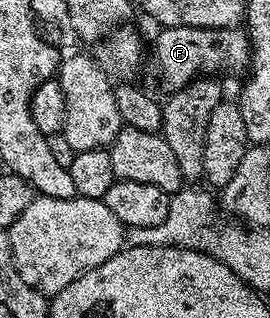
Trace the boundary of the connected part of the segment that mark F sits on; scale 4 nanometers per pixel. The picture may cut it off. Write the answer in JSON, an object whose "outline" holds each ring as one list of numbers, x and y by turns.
{"outline":[[179,26,178,28,160,29,161,33,153,40,153,68,157,71,157,80,165,84,166,93,178,92,198,78,222,78,221,76,246,75,251,63,251,45,249,34,244,27,235,28,192,28]]}

